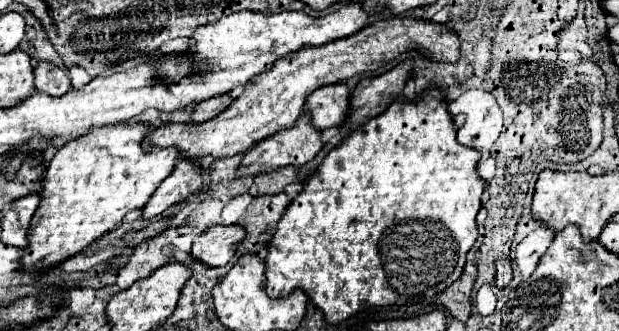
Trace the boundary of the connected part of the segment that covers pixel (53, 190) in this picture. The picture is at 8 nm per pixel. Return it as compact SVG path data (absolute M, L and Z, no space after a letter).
M116 124L116 126L106 126L106 128L94 128L88 136L76 138L66 142L50 160L44 176L44 188L42 188L42 200L38 210L32 216L30 228L28 228L28 246L22 252L20 258L20 270L22 272L32 272L32 270L44 270L50 266L58 266L64 260L76 256L78 252L86 250L94 240L98 240L102 234L114 230L122 218L132 212L142 208L154 190L160 186L160 182L170 176L172 168L178 162L178 150L174 148L152 148L150 152L144 152L142 148L142 138L146 132L150 132L150 124Z

